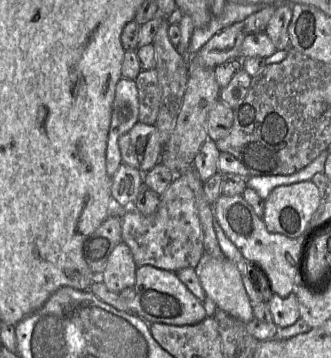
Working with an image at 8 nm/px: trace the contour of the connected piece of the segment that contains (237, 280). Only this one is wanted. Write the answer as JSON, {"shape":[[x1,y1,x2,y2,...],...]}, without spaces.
{"shape":[[204,253,197,273,207,297,217,308,243,324,254,319,253,306,237,263,225,256,212,257]]}

